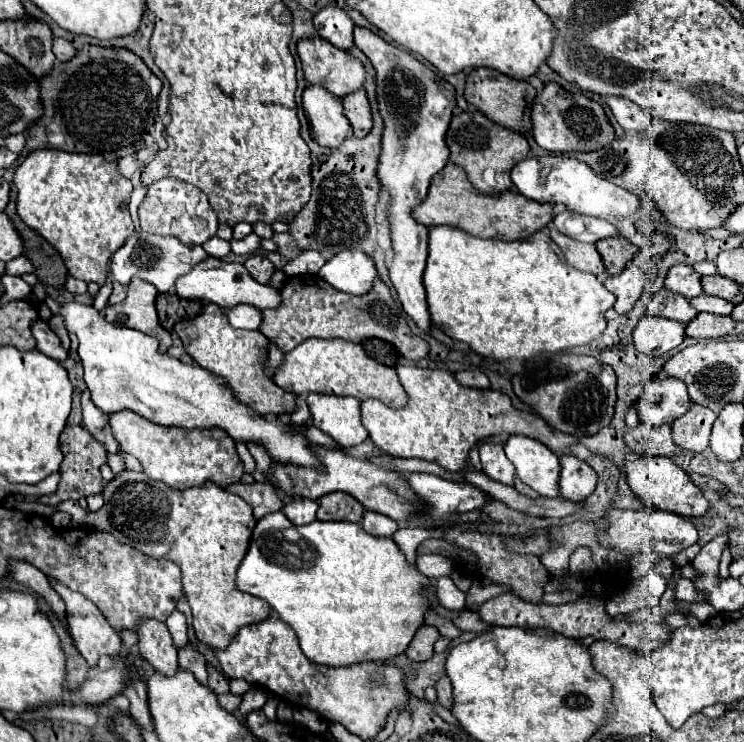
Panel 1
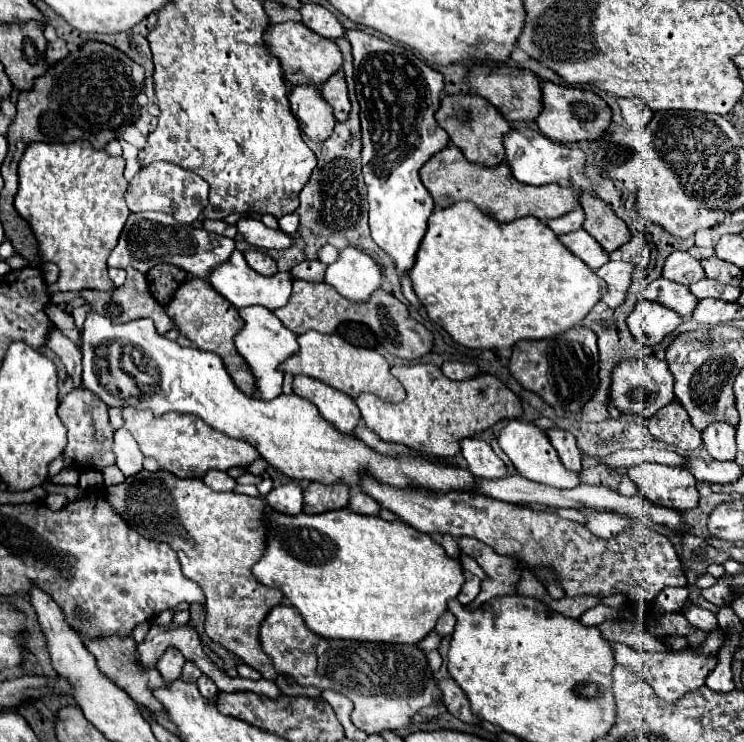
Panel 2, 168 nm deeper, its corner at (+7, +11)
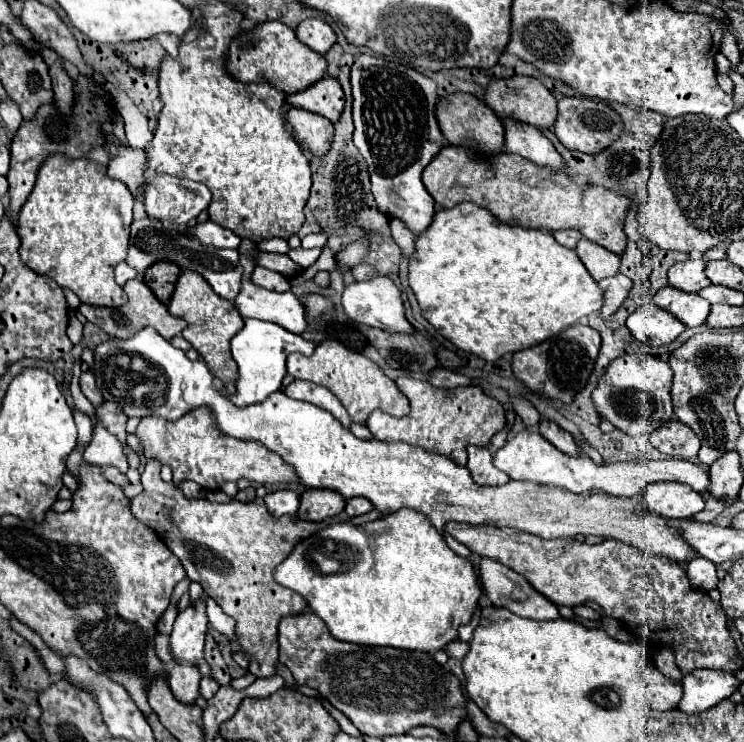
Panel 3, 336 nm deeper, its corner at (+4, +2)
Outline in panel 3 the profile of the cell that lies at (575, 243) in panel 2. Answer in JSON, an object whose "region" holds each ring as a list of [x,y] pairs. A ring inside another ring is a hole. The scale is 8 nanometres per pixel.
{"region":[[[580,238],[578,246],[576,246],[576,254],[596,282],[618,274],[620,256],[616,256],[610,250],[604,250],[602,246],[598,246],[586,238]]]}

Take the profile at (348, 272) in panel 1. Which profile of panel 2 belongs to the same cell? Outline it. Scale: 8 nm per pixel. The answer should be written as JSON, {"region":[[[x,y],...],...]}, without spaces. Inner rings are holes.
{"region":[[[357,247],[339,251],[339,259],[325,271],[325,283],[333,285],[349,301],[367,301],[381,287],[379,265]]]}

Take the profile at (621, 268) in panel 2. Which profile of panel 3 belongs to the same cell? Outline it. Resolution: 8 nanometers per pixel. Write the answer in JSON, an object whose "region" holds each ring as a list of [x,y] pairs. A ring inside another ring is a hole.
{"region":[[[616,274],[616,276],[600,280],[598,286],[600,286],[602,298],[604,298],[604,306],[600,310],[600,316],[608,318],[608,316],[612,316],[622,306],[624,298],[628,296],[628,292],[632,288],[632,282],[624,274]]]}

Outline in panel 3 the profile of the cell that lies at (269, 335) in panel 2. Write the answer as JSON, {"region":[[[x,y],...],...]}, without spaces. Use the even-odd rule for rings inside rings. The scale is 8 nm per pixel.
{"region":[[[246,318],[244,328],[232,338],[232,358],[238,364],[238,380],[236,380],[236,394],[230,396],[230,400],[242,408],[252,406],[258,402],[264,402],[272,392],[280,390],[282,380],[286,376],[286,358],[292,352],[300,352],[304,356],[310,356],[316,348],[312,340],[306,340],[302,336],[290,334],[284,328],[278,328],[278,324]]]}

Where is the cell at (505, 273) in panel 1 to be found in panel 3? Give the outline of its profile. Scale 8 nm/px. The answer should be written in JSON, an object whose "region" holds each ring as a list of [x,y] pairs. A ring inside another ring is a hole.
{"region":[[[462,202],[462,204],[456,204],[450,210],[438,210],[434,214],[432,224],[422,234],[416,236],[416,250],[414,250],[414,258],[408,258],[408,272],[410,272],[408,274],[410,288],[414,290],[414,294],[418,298],[418,304],[422,308],[424,318],[444,338],[448,338],[454,346],[458,346],[460,350],[466,350],[470,354],[476,354],[484,360],[490,360],[490,362],[502,358],[504,354],[512,354],[512,352],[536,346],[536,344],[560,334],[568,326],[576,324],[580,318],[584,318],[592,312],[598,312],[602,308],[602,292],[600,292],[598,284],[594,282],[594,278],[584,268],[584,264],[580,262],[580,258],[576,256],[574,250],[558,244],[550,232],[542,232],[542,230],[534,230],[534,228],[522,228],[522,226],[508,226],[508,224],[500,222],[494,214],[490,214],[488,210],[484,210],[484,208],[480,208],[478,204],[472,204],[472,202]]]}

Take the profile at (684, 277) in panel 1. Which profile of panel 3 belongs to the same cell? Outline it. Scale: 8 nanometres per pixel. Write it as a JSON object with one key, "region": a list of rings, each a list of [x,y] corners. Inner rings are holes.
{"region":[[[702,258],[678,262],[678,266],[670,268],[670,274],[668,274],[670,286],[684,292],[700,292],[702,288],[710,286],[708,276],[704,274],[704,266],[706,262]]]}

